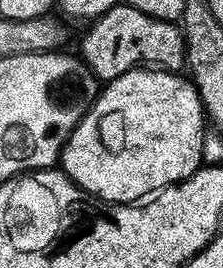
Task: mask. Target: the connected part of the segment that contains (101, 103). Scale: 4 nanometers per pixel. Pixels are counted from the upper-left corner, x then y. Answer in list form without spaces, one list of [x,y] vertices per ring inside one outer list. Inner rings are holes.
[[[137,68],[105,86],[60,151],[59,169],[78,189],[101,202],[136,204],[200,169],[206,113],[195,82],[180,72]]]

